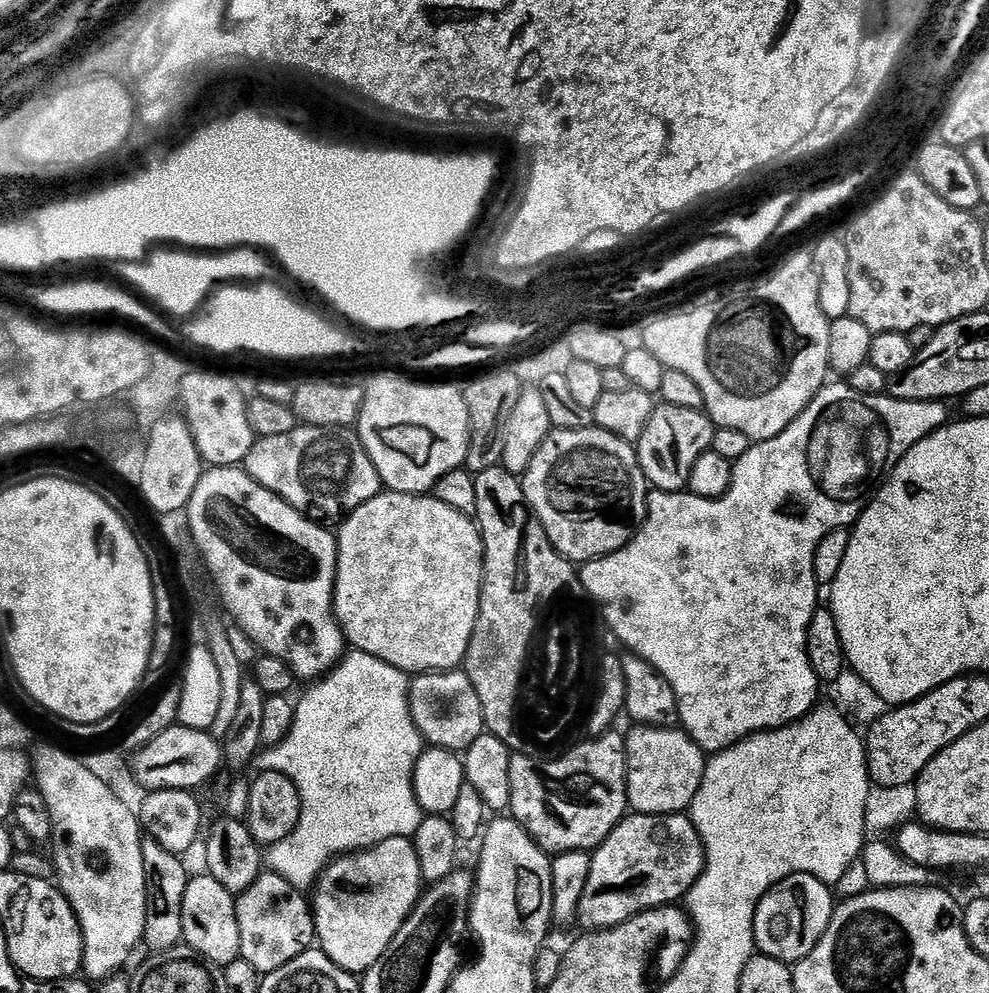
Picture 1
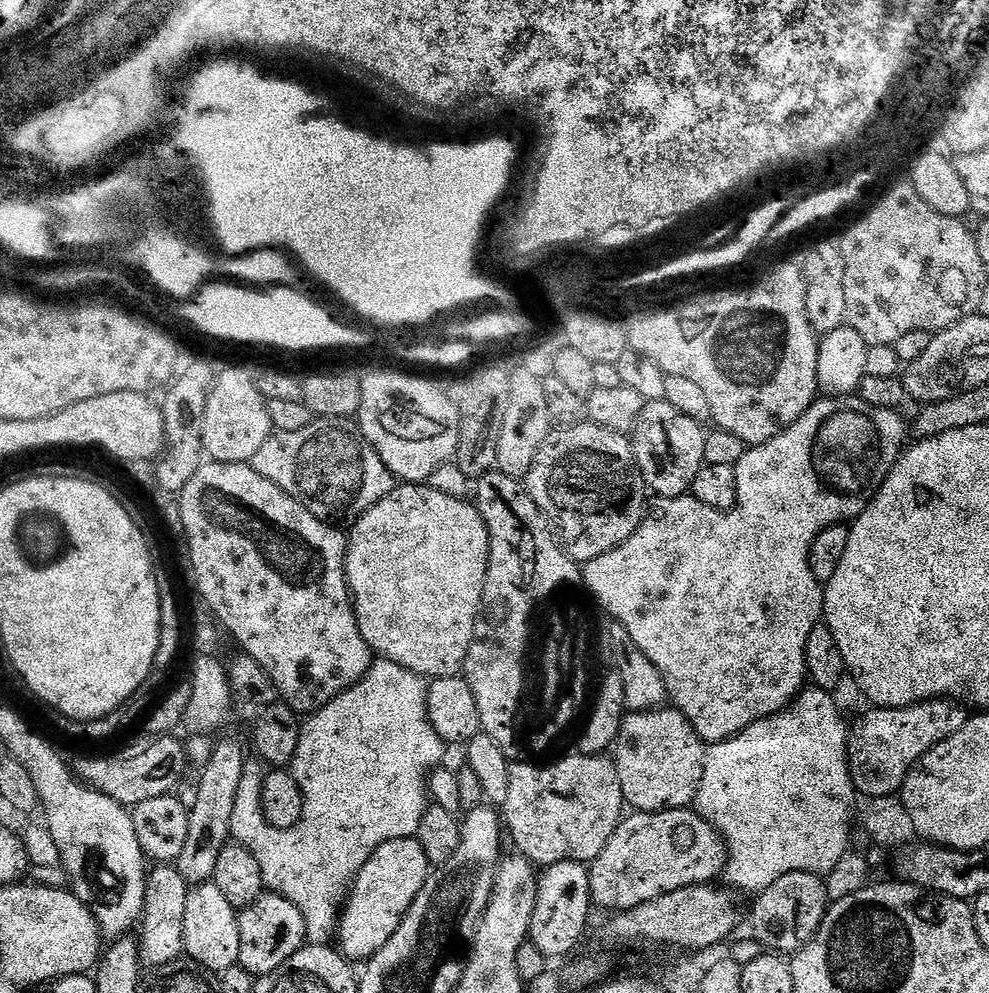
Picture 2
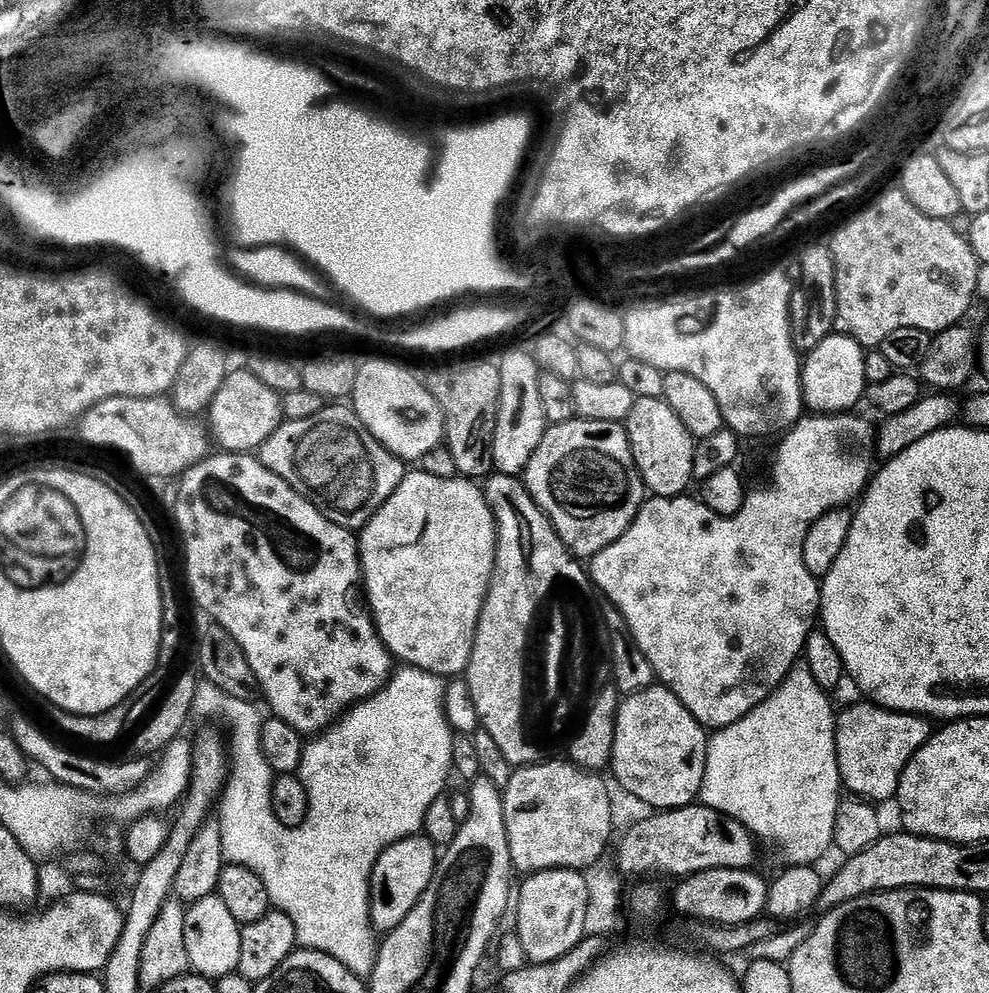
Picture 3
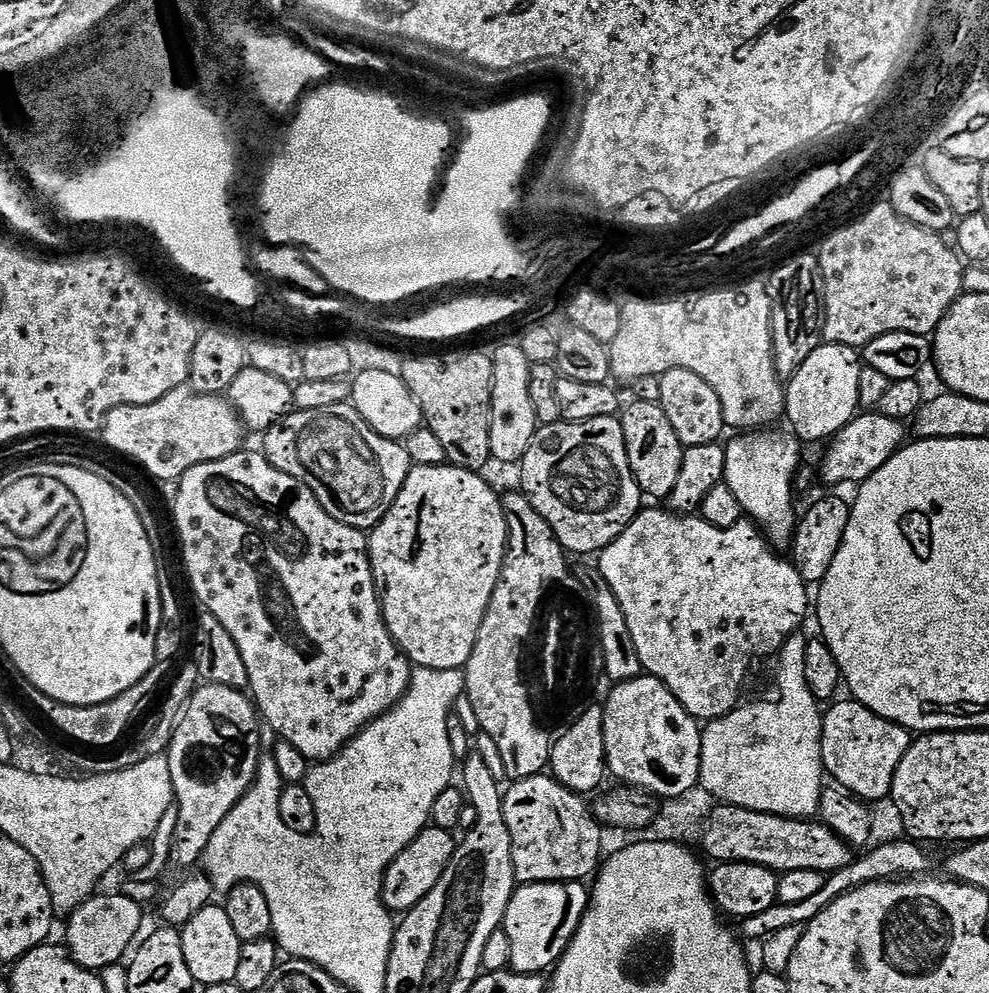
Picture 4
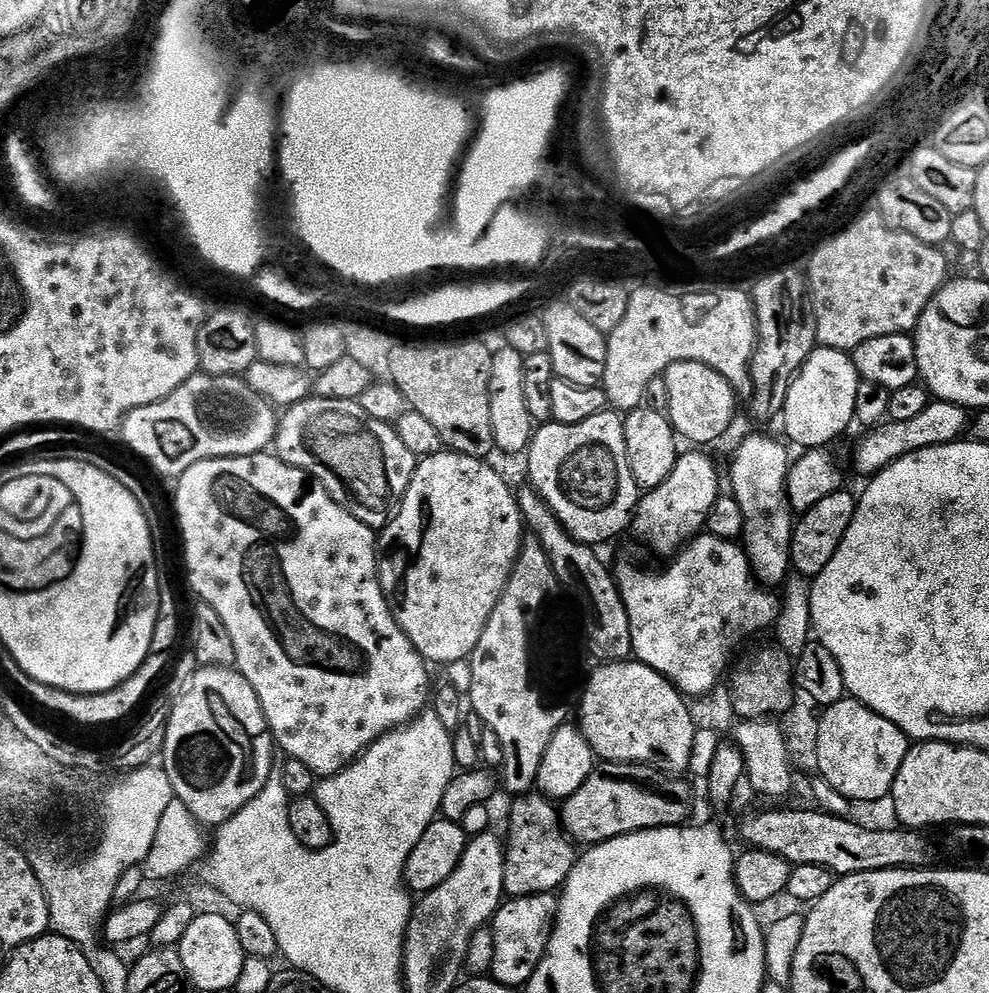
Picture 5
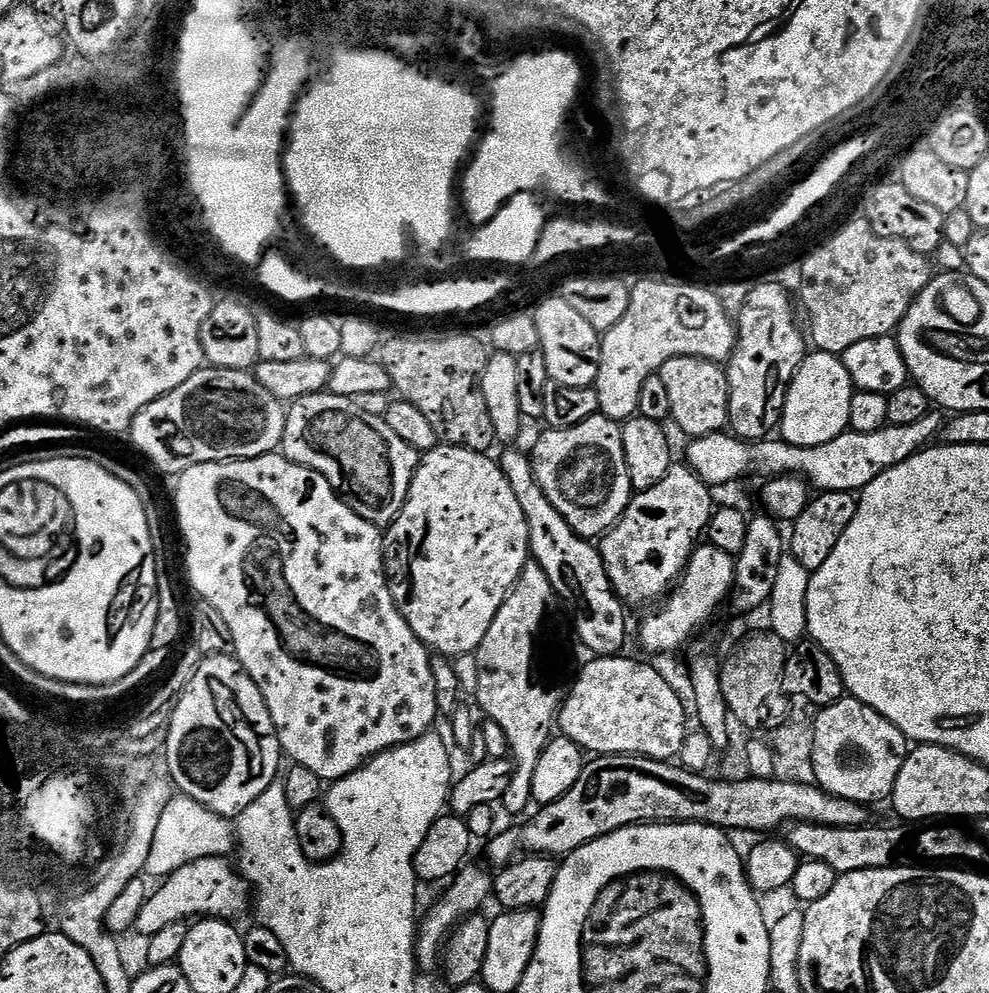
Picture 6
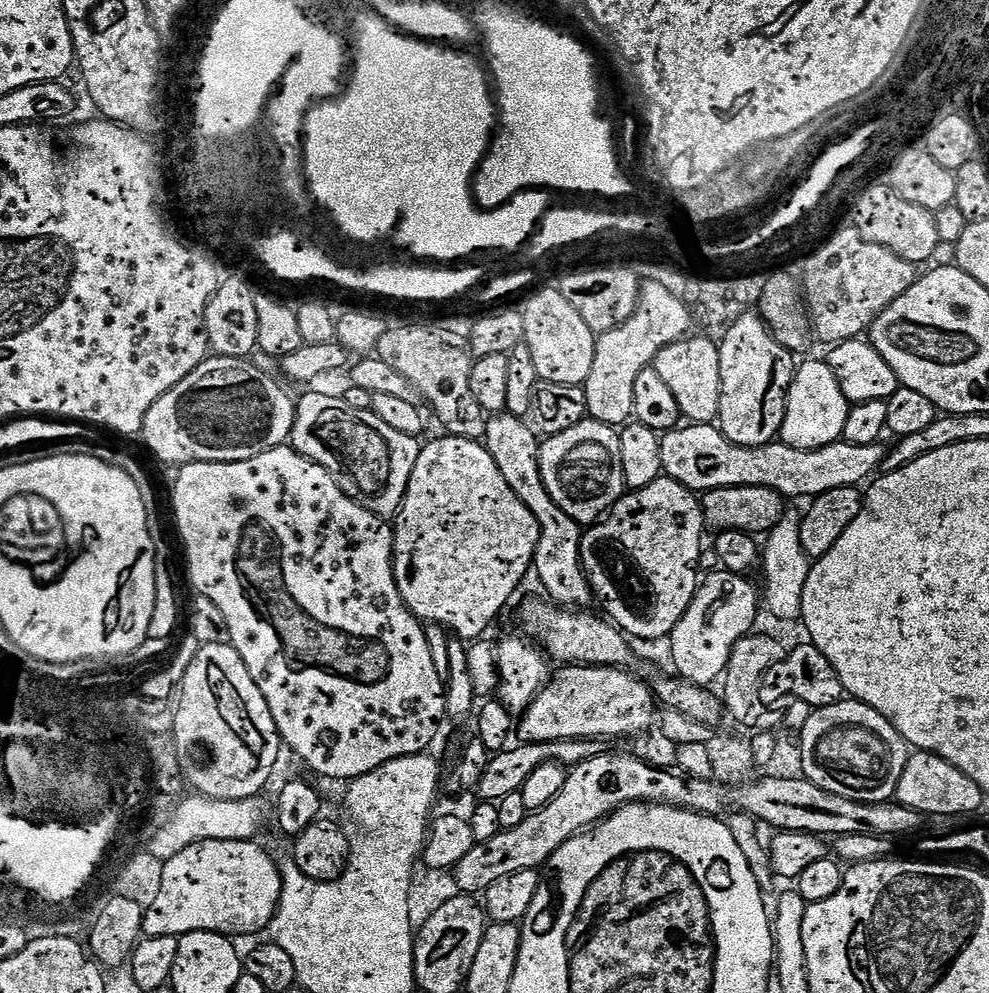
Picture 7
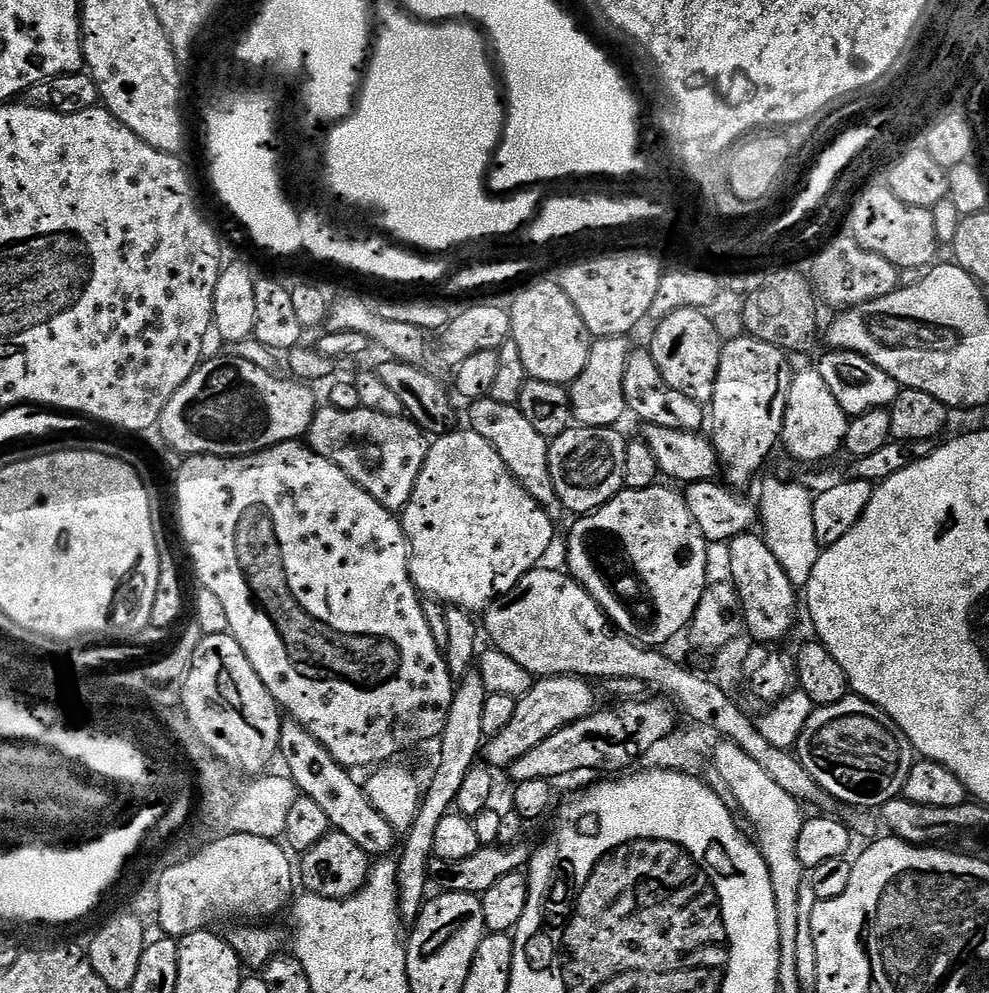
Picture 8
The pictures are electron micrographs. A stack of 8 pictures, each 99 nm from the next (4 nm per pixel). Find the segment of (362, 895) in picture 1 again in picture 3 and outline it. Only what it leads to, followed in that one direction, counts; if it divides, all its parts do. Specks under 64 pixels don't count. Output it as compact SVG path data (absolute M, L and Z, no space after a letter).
M417 834L400 840L394 846L390 846L380 855L378 862L372 871L372 885L370 886L370 914L372 926L377 933L387 934L398 927L418 906L422 894L426 894L426 886L436 873L436 861L438 859L437 845L433 844L427 836Z

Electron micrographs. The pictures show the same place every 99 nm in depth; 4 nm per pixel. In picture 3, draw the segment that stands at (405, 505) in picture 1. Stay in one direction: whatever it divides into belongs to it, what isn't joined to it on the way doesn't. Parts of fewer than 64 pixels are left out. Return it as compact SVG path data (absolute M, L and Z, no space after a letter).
M419 470L409 471L402 478L398 490L394 490L394 494L390 494L388 501L377 512L373 512L367 524L359 529L358 543L360 546L362 583L368 607L372 609L372 621L376 624L376 633L380 635L382 642L393 657L405 665L432 672L435 676L456 678L467 673L470 654L476 637L478 618L492 581L492 571L496 565L496 519L486 502L483 487L468 478L451 476L443 480L442 478L434 478L434 474L426 474Z

